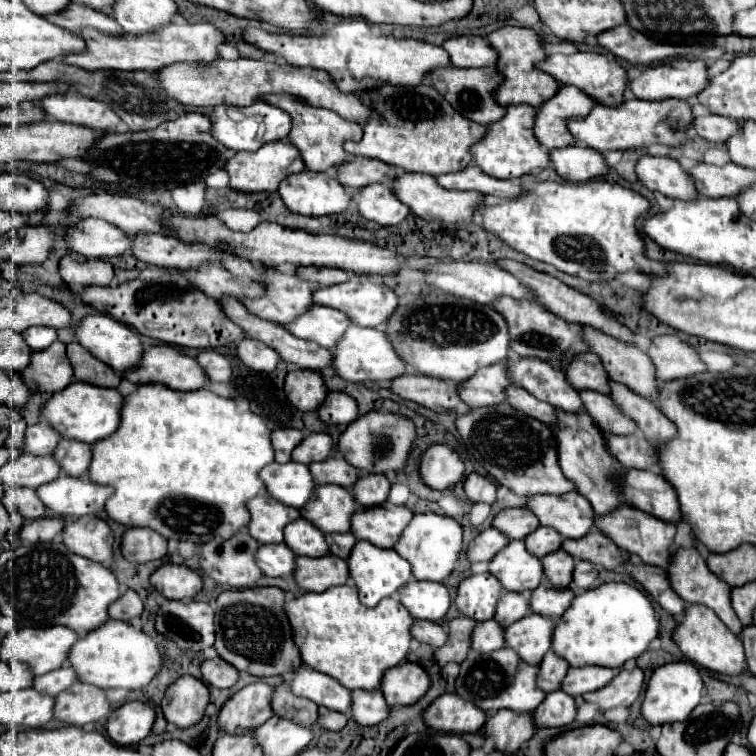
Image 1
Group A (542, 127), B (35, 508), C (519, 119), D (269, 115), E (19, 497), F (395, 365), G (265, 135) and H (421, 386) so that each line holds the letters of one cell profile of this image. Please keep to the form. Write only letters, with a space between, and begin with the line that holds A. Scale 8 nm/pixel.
A
B E
C
D G
F
H

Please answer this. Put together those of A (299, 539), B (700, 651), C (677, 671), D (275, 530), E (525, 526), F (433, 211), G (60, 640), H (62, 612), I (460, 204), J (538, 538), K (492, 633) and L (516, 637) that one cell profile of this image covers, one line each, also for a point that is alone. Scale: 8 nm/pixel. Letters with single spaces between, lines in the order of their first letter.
A
B
C
D
E
F I
G
H
J
K
L

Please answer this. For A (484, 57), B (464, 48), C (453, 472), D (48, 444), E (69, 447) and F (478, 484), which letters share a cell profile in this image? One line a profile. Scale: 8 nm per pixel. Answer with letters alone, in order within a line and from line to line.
A B
C
D
E
F

